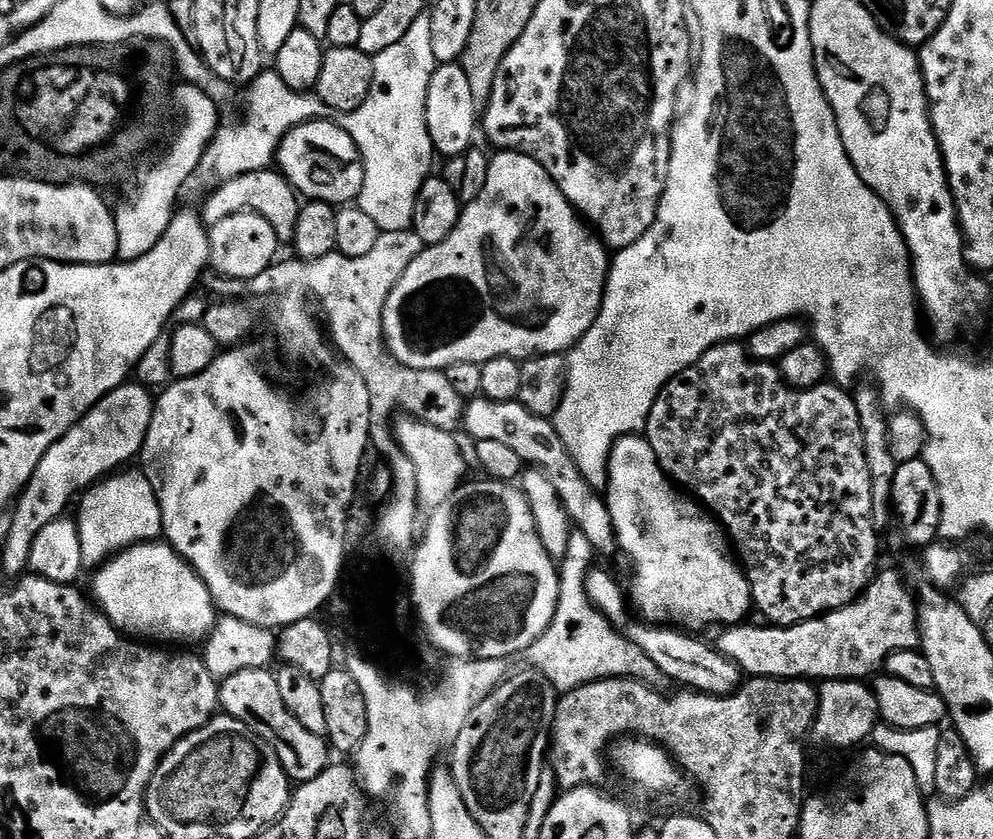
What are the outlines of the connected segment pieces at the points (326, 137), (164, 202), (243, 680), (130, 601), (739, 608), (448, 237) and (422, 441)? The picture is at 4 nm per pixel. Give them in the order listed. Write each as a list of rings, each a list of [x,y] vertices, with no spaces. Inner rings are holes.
[[[313,119],[294,125],[281,138],[275,163],[284,179],[301,197],[308,196],[304,198],[309,201],[323,200],[344,206],[357,199],[364,177],[364,163],[354,138],[350,138],[348,131],[333,120]]]
[[[185,81],[177,85],[171,89],[170,100],[182,112],[186,124],[180,132],[181,138],[175,140],[169,154],[147,172],[134,198],[115,209],[116,255],[120,260],[136,260],[156,245],[164,228],[172,221],[176,210],[174,204],[179,201],[184,182],[198,166],[209,141],[220,127],[220,120],[216,118],[218,104],[215,101],[196,85]]]
[[[267,667],[247,668],[223,677],[218,684],[218,704],[223,715],[233,716],[242,722],[255,736],[278,754],[278,762],[282,762],[282,770],[289,781],[297,785],[318,778],[329,767],[328,752],[330,745],[323,735],[311,733],[302,726],[302,722],[286,708],[279,697],[273,673]]]
[[[147,542],[145,544],[134,544],[130,548],[124,549],[123,552],[117,552],[115,556],[104,561],[95,569],[96,577],[92,580],[92,592],[95,603],[98,605],[104,617],[115,626],[117,630],[123,632],[129,638],[143,638],[148,642],[168,642],[164,640],[197,640],[203,641],[208,633],[212,631],[218,619],[218,609],[216,603],[212,600],[212,595],[207,586],[202,582],[198,573],[170,547],[167,542]]]
[[[633,434],[614,439],[608,450],[607,465],[608,516],[616,532],[619,551],[624,551],[632,563],[631,607],[633,604],[644,615],[641,617],[645,621],[656,626],[671,622],[688,630],[698,630],[694,628],[704,628],[707,624],[731,626],[741,623],[747,617],[744,615],[753,611],[752,591],[743,567],[724,553],[726,536],[719,523],[695,499],[685,495],[664,475],[643,435]]]
[[[500,150],[495,153],[497,156],[488,164],[488,169],[484,172],[484,181],[480,184],[480,193],[473,198],[469,204],[465,203],[460,209],[460,216],[456,219],[456,225],[441,240],[429,243],[423,252],[420,252],[410,262],[410,266],[406,266],[406,270],[401,272],[388,287],[387,293],[384,295],[383,308],[381,310],[382,324],[380,326],[381,337],[388,353],[395,358],[396,361],[410,366],[412,368],[433,368],[446,370],[451,364],[458,362],[466,362],[469,358],[487,358],[489,356],[508,356],[511,360],[517,362],[523,361],[525,358],[535,356],[537,354],[548,354],[553,351],[552,348],[552,332],[576,332],[575,334],[583,334],[587,330],[590,323],[590,317],[595,309],[600,307],[600,297],[604,295],[604,282],[608,279],[608,266],[610,263],[610,252],[603,240],[596,235],[595,231],[578,215],[575,208],[569,204],[567,198],[562,194],[562,190],[558,190],[558,186],[550,178],[550,174],[538,162],[534,162],[534,158],[530,158],[521,152],[510,152]],[[396,344],[404,344],[404,356],[400,357],[400,352],[396,352]]]
[[[399,417],[394,436],[414,472],[416,498],[424,510],[431,510],[445,499],[464,479],[466,460],[449,429],[430,426],[412,417]]]

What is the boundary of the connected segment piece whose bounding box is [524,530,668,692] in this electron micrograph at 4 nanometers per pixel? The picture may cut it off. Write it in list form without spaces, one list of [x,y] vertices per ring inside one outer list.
[[[571,531],[567,549],[559,559],[558,602],[555,612],[544,630],[533,643],[526,646],[524,655],[529,662],[560,692],[574,689],[592,681],[628,679],[642,681],[652,688],[663,689],[668,679],[642,650],[623,636],[604,618],[585,592],[585,578],[593,567],[596,553],[586,536]]]

